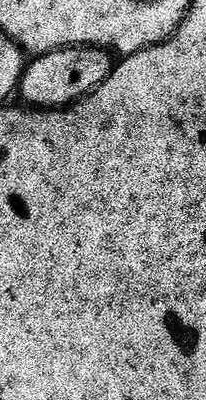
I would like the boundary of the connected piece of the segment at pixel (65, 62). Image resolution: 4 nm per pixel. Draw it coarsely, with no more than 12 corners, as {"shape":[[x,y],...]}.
{"shape":[[90,46],[24,67],[18,99],[70,108],[111,76],[116,57]]}

